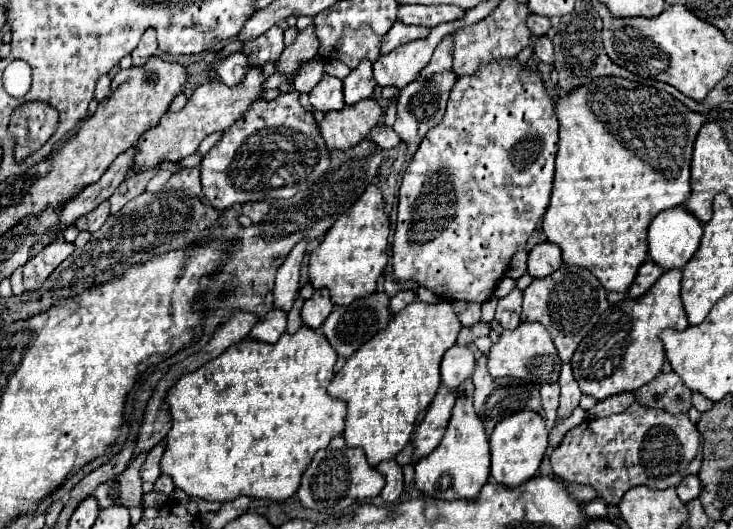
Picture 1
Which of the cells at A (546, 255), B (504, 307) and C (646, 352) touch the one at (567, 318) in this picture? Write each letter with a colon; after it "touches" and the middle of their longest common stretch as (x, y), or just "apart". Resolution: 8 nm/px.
A: touches (550, 274)
B: touches (521, 307)
C: touches (588, 332)

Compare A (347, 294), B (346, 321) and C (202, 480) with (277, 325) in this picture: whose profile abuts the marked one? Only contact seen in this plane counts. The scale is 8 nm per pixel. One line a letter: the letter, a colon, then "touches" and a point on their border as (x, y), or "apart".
A: apart
B: apart
C: touches (265, 341)

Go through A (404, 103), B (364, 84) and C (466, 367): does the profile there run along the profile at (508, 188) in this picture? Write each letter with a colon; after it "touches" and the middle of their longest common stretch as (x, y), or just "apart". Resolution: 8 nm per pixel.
A: touches (444, 112)
B: apart
C: apart

